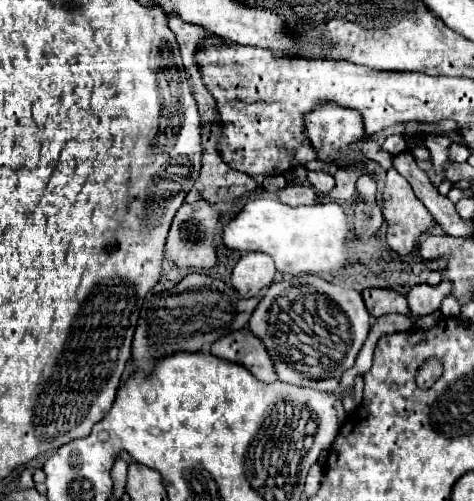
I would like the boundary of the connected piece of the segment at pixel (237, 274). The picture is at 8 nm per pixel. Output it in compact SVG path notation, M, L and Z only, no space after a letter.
M244 254L232 272L232 288L242 298L254 298L262 288L270 286L276 276L276 266L268 254Z

